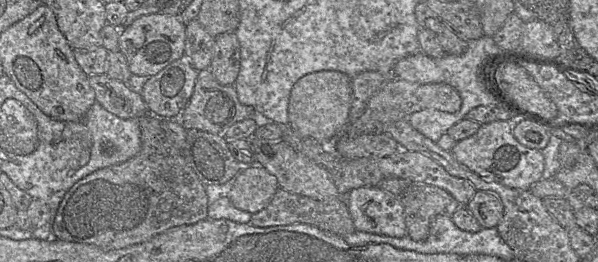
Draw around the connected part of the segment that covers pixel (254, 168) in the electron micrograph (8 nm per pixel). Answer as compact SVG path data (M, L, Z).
M257 164L244 166L234 178L228 197L236 208L255 214L271 202L279 184L276 177L264 167Z

